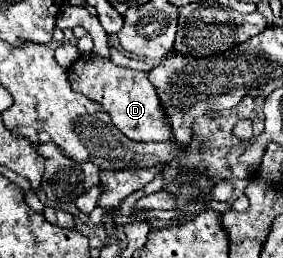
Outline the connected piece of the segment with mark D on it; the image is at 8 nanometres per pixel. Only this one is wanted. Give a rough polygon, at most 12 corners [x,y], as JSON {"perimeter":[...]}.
{"perimeter":[[94,51],[68,69],[72,89],[136,141],[170,125],[144,71]]}

